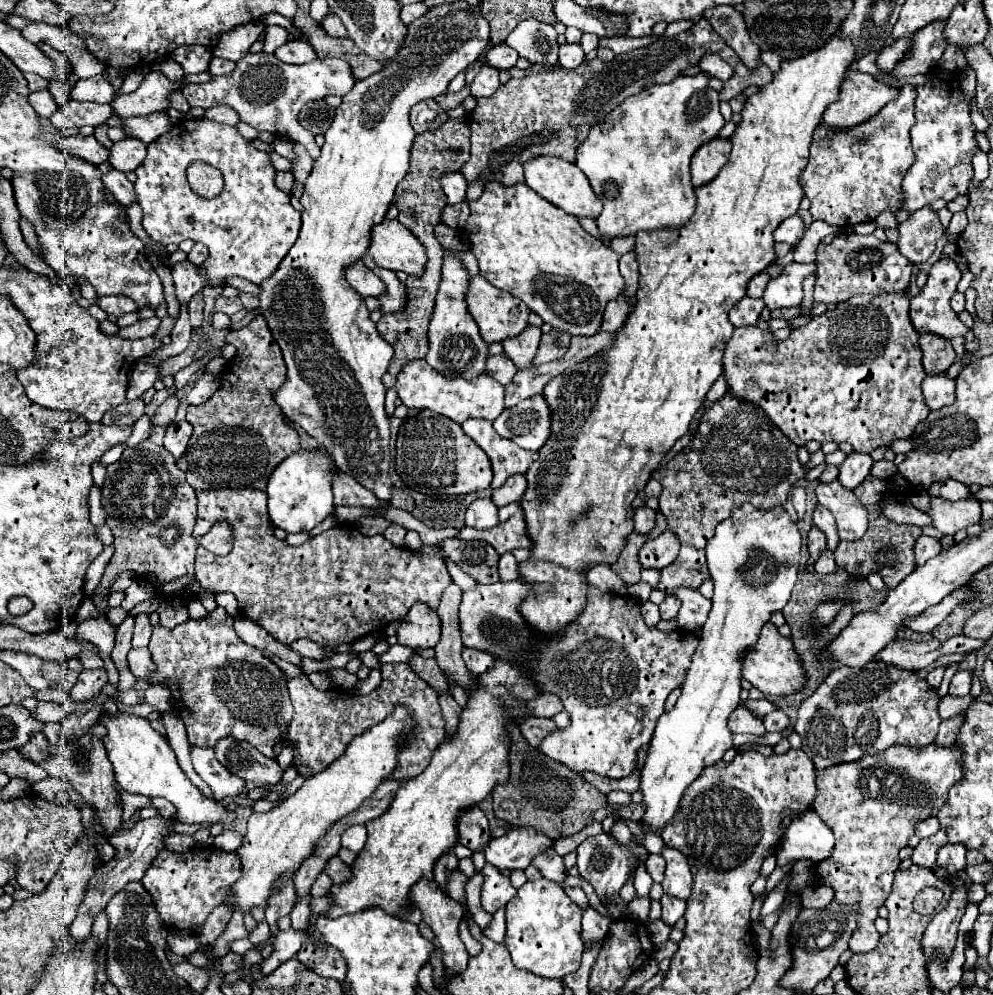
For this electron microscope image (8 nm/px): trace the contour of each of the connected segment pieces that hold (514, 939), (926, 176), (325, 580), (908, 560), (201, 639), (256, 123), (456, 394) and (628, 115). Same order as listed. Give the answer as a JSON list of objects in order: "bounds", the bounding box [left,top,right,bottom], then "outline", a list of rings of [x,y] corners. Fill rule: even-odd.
[{"bounds":[505,877,583,979],"outline":[[[545,877],[539,881],[527,881],[507,903],[505,915],[505,947],[511,953],[513,965],[549,979],[563,979],[567,973],[577,971],[583,955],[581,913],[581,907],[575,905],[557,883]]]},{"bounds":[903,69,977,211],"outline":[[[931,69],[939,73],[927,73],[927,83],[917,87],[915,97],[915,125],[911,127],[911,145],[915,151],[915,163],[903,181],[903,209],[917,211],[921,207],[933,207],[939,211],[957,195],[967,193],[973,177],[971,159],[977,151],[975,125],[969,117],[969,101],[961,89],[959,73],[943,69]]]},{"bounds":[193,489,451,649],"outline":[[[207,489],[197,491],[197,525],[193,535],[201,537],[209,531],[209,523],[225,521],[233,527],[233,549],[229,555],[213,555],[199,547],[197,579],[211,593],[229,591],[237,597],[241,613],[261,625],[279,643],[295,639],[311,639],[317,645],[335,649],[341,643],[355,641],[367,633],[383,631],[391,621],[403,621],[413,603],[421,601],[429,609],[437,609],[443,591],[451,583],[451,575],[439,555],[417,553],[391,545],[383,535],[365,537],[357,525],[335,525],[333,529],[309,539],[299,547],[289,547],[273,537],[273,523],[267,515],[267,493],[257,489]]]},{"bounds":[833,475,923,589],"outline":[[[871,475],[855,489],[857,499],[861,499],[861,503],[865,503],[865,507],[869,509],[869,531],[865,533],[865,537],[857,539],[857,541],[841,540],[833,553],[837,565],[849,575],[853,575],[857,579],[867,579],[867,575],[877,573],[885,581],[887,589],[891,589],[891,587],[897,587],[897,583],[901,583],[901,579],[905,579],[917,567],[915,555],[913,555],[913,545],[923,531],[917,525],[905,525],[905,523],[899,525],[899,523],[889,521],[881,513],[881,507],[879,507],[879,501],[883,499],[885,493],[889,493],[889,481],[877,479]]]},{"bounds":[149,607,293,757],"outline":[[[217,607],[205,619],[189,619],[175,629],[161,625],[153,627],[149,651],[157,663],[151,685],[165,685],[171,691],[173,709],[183,719],[189,743],[201,743],[201,747],[213,747],[223,735],[245,739],[257,747],[265,757],[275,757],[273,747],[279,743],[279,735],[285,733],[285,723],[293,717],[293,705],[289,705],[289,691],[285,691],[285,679],[281,669],[265,659],[255,647],[243,643],[233,631],[233,619],[223,607]]]},{"bounds":[183,53,353,159],"outline":[[[247,53],[237,61],[237,67],[229,75],[213,77],[209,83],[189,83],[185,85],[183,95],[191,107],[209,109],[215,105],[227,105],[239,113],[241,121],[253,125],[257,131],[269,131],[283,139],[289,137],[293,143],[305,145],[309,155],[317,159],[321,149],[315,145],[313,135],[297,123],[297,113],[309,101],[327,95],[347,95],[353,83],[353,73],[341,59],[315,59],[305,65],[285,65],[275,55]]]},{"bounds":[395,359,505,423],"outline":[[[415,359],[415,361],[407,363],[401,369],[401,373],[397,375],[395,389],[397,389],[403,405],[407,405],[409,409],[431,409],[435,413],[449,417],[455,423],[463,423],[463,421],[473,419],[473,417],[493,421],[505,409],[503,385],[497,383],[487,371],[483,371],[479,377],[475,377],[471,381],[447,379],[443,373],[435,371],[425,359]]]},{"bounds":[575,75,725,237],"outline":[[[709,75],[677,77],[671,83],[653,85],[625,99],[601,125],[589,131],[589,139],[577,149],[575,165],[587,175],[593,191],[603,201],[603,213],[597,217],[599,231],[607,237],[621,237],[637,231],[653,231],[659,227],[679,227],[695,211],[695,193],[689,173],[693,153],[707,141],[715,139],[725,119],[719,113],[719,93],[709,87]]]}]

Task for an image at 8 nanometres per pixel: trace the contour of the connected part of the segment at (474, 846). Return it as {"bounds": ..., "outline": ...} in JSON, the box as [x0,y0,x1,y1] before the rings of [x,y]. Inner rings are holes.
{"bounds":[457,807,491,853],"outline":[[[471,807],[469,811],[461,813],[457,831],[459,831],[459,843],[469,847],[473,853],[477,853],[477,851],[483,853],[491,839],[487,817],[479,807]]]}

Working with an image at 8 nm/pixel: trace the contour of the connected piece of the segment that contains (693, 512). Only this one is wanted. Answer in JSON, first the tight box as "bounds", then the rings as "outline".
{"bounds":[651,393,805,595],"outline":[[[725,393],[709,409],[705,409],[691,443],[683,451],[679,451],[671,461],[655,469],[651,475],[663,485],[663,491],[659,495],[661,513],[667,517],[669,529],[677,533],[681,541],[677,559],[661,569],[661,579],[657,583],[657,589],[665,595],[673,595],[673,591],[677,591],[679,587],[693,587],[697,591],[703,585],[703,581],[709,579],[709,569],[705,563],[705,545],[713,537],[717,523],[727,519],[731,515],[731,509],[743,503],[751,503],[763,509],[773,509],[777,505],[783,505],[787,501],[789,491],[803,475],[805,469],[797,459],[797,445],[785,439],[785,435],[771,423],[765,411],[745,399]]]}

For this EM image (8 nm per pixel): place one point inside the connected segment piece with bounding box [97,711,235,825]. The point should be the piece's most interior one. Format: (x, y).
(143, 762)

